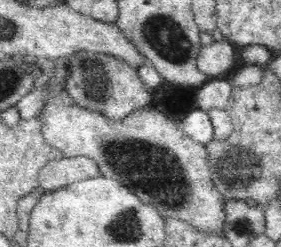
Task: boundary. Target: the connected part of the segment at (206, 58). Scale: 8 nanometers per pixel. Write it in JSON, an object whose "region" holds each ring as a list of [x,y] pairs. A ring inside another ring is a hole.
{"region":[[[227,39],[214,41],[208,46],[200,49],[197,65],[199,70],[211,79],[213,77],[227,73],[235,63],[235,47]]]}

